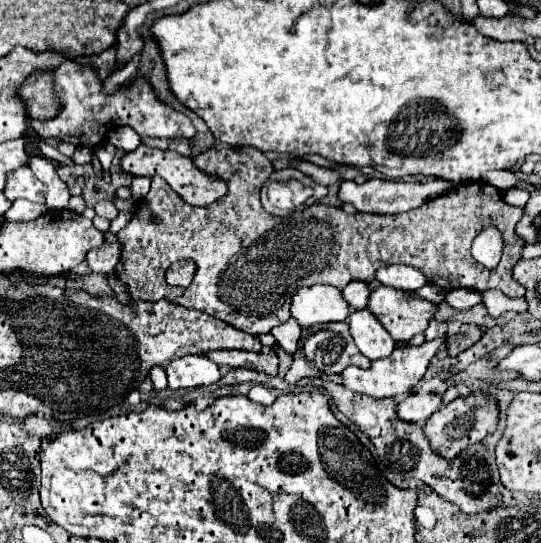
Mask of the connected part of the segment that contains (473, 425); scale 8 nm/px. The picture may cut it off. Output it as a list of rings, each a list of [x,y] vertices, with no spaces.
[[[468,394],[460,396],[448,404],[444,404],[438,412],[434,412],[426,426],[424,434],[430,440],[434,452],[438,452],[444,458],[454,458],[460,450],[464,450],[468,444],[484,440],[488,434],[492,434],[498,426],[498,398],[494,394]]]

